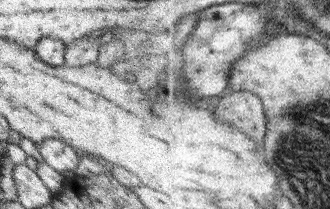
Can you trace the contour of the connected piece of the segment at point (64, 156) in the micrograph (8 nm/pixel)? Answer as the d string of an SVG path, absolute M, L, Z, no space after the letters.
M46 139L36 145L42 161L57 173L76 170L79 153L70 148L64 141Z

